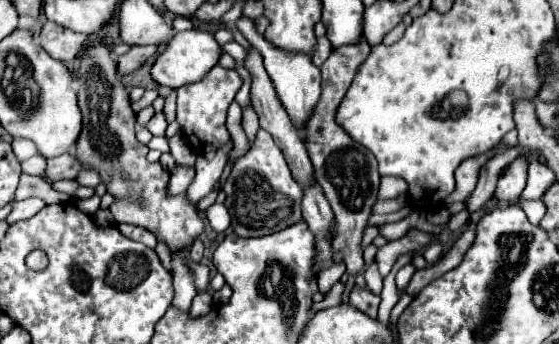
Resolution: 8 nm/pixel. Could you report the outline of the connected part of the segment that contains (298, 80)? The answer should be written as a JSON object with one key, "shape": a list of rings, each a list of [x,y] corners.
{"shape":[[[239,17],[237,19],[237,29],[243,33],[243,37],[255,47],[261,51],[263,59],[265,59],[265,69],[275,85],[275,91],[277,91],[277,97],[279,101],[283,103],[285,111],[289,113],[293,125],[297,131],[301,131],[301,125],[305,125],[305,121],[311,117],[309,113],[313,113],[313,107],[317,105],[319,101],[319,93],[321,93],[321,73],[319,69],[311,63],[309,57],[305,57],[303,53],[281,53],[281,49],[273,49],[273,45],[269,45],[261,33],[255,31],[255,25],[251,19],[247,17]]]}

